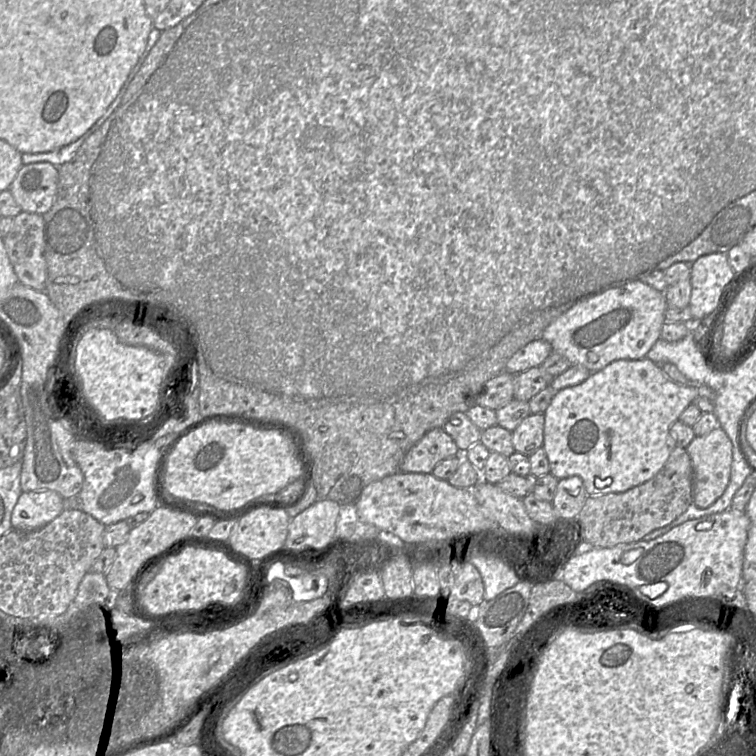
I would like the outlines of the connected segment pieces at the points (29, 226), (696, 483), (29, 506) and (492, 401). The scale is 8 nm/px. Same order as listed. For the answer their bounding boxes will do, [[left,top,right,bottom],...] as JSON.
[[3,211,47,291],[686,426,733,508],[11,490,64,531],[475,372,514,410]]

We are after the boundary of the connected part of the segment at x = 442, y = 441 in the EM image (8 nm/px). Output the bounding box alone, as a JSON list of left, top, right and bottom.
[399,429,458,473]

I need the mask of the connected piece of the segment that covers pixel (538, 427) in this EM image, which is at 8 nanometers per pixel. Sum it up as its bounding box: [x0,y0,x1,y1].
[512,414,544,457]

